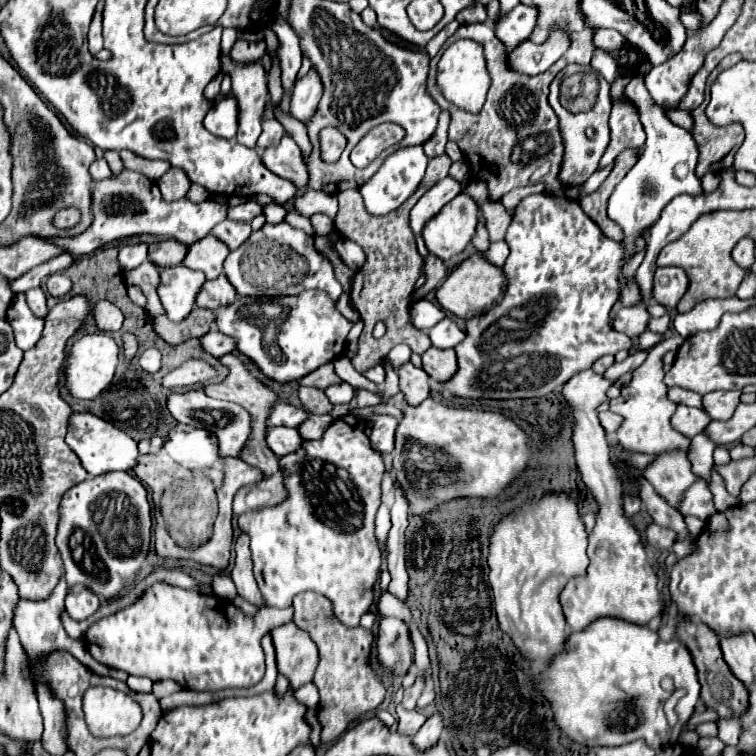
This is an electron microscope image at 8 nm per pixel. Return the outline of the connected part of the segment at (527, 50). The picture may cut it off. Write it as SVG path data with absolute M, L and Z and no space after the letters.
M556 28L556 34L548 36L544 44L535 44L527 40L520 44L510 58L512 68L517 72L530 74L542 74L546 72L566 50L570 48L570 36L568 32Z

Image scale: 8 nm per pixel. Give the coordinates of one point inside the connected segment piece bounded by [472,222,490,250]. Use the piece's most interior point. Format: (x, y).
(481, 241)

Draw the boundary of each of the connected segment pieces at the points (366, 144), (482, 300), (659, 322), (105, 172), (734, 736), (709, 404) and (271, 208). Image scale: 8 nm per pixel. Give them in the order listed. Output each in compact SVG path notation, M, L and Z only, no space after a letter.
M384 122L374 126L358 144L356 150L352 150L350 160L356 168L366 168L380 152L386 148L398 144L404 138L404 128L392 122Z
M470 256L462 264L456 266L456 270L448 276L448 280L438 288L436 298L442 304L444 310L456 314L462 320L470 320L472 316L488 312L496 302L502 300L506 290L506 274L500 266L490 264L488 260L480 256Z
M668 314L659 317L659 318L651 318L648 323L648 329L652 330L652 332L658 332L660 334L664 334L670 325L670 316Z
M98 158L98 160L90 166L90 176L92 176L92 180L94 180L94 182L98 182L98 180L112 178L114 174L112 174L112 170L108 168L108 162L106 162L104 158Z
M718 720L718 738L728 744L728 746L736 746L740 742L740 736L742 736L742 726L740 726L740 720Z
M708 392L702 396L702 408L712 420L730 420L738 402L740 402L742 392Z
M266 204L262 206L264 208L264 216L266 216L266 222L270 224L278 224L284 220L284 214L286 214L286 208L282 204Z

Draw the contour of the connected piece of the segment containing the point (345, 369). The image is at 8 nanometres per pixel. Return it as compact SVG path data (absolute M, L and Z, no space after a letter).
M336 356L336 358L332 360L332 364L334 364L334 372L336 372L340 378L344 378L348 384L360 386L360 388L368 388L368 390L372 390L372 392L380 392L380 388L378 388L374 382L370 382L368 378L364 378L360 372L354 370L352 362L350 362L346 356Z

